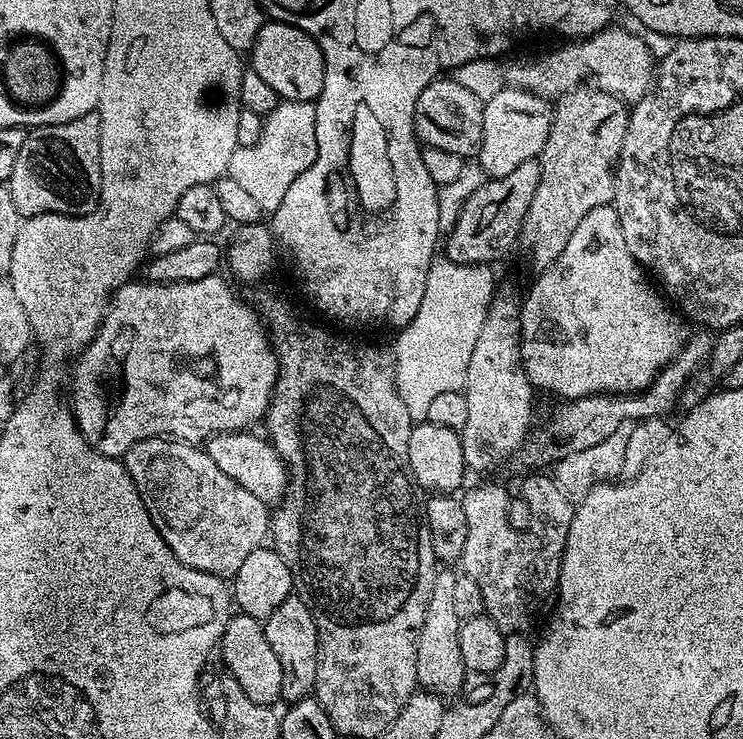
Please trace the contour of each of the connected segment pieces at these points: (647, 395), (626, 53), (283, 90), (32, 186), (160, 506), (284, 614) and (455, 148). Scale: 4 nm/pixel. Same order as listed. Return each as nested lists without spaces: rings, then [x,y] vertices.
[[[700,330],[697,336],[689,335],[680,353],[666,367],[661,368],[651,384],[639,394],[579,396],[576,400],[561,403],[564,405],[560,412],[554,413],[548,420],[548,432],[533,431],[520,445],[514,460],[528,468],[526,470],[544,470],[555,466],[559,460],[566,458],[566,454],[578,454],[578,450],[590,450],[590,446],[598,446],[598,442],[610,438],[610,434],[614,434],[614,430],[618,430],[622,422],[635,422],[655,416],[667,417],[667,412],[679,405],[680,395],[688,381],[708,363],[713,343],[713,337],[707,331]]]
[[[609,26],[603,32],[595,32],[593,36],[581,39],[579,42],[564,42],[561,48],[540,56],[537,60],[528,60],[525,64],[512,64],[503,69],[503,79],[509,85],[523,88],[525,92],[535,92],[545,98],[556,98],[573,88],[583,85],[593,76],[595,87],[599,91],[615,96],[621,102],[635,102],[645,99],[654,84],[654,59],[652,51],[647,48],[641,37],[627,32],[623,27]]]
[[[266,22],[260,27],[258,38],[250,49],[250,68],[276,90],[281,101],[303,100],[315,102],[324,89],[324,51],[317,37],[283,22]]]
[[[88,112],[82,118],[74,118],[61,124],[41,124],[25,135],[18,162],[14,162],[14,174],[6,182],[8,193],[14,198],[14,206],[21,217],[45,216],[53,212],[59,216],[85,216],[100,207],[100,114]]]
[[[151,436],[125,450],[122,463],[138,494],[144,499],[146,510],[154,526],[162,534],[166,546],[170,546],[172,553],[186,566],[210,576],[232,578],[235,577],[238,566],[246,562],[246,557],[254,554],[254,550],[261,548],[269,539],[269,505],[259,501],[245,487],[224,474],[203,447],[175,438]]]
[[[293,594],[263,621],[266,642],[270,642],[278,662],[282,662],[282,694],[280,700],[306,700],[313,695],[318,674],[318,630],[312,617],[312,609],[305,600]]]
[[[453,78],[432,80],[426,90],[422,90],[416,103],[414,122],[417,141],[429,148],[446,150],[446,154],[475,157],[484,137],[484,105],[473,91],[466,90],[466,87],[460,86]]]

